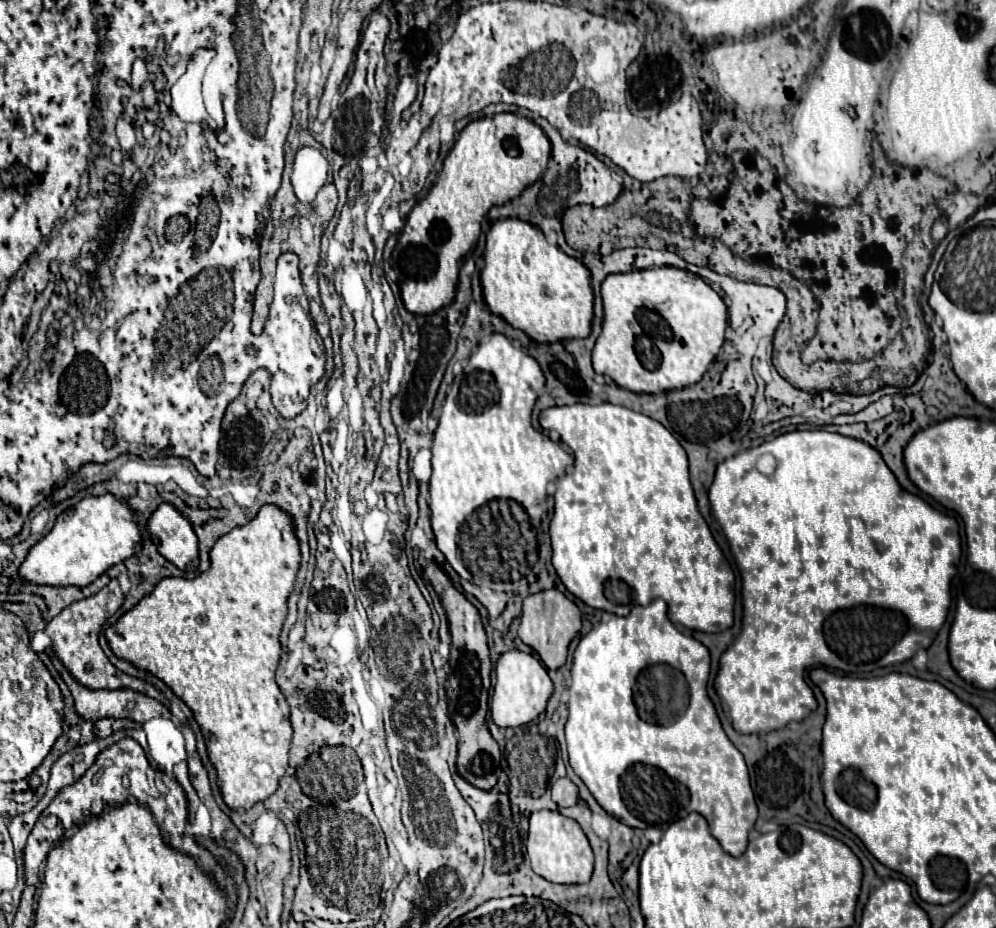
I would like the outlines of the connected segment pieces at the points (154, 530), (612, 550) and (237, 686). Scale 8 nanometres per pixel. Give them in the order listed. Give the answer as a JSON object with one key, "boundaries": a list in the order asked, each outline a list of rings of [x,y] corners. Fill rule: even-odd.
{"boundaries":[[[[162,503],[152,513],[148,531],[162,557],[182,571],[198,569],[198,537],[192,529],[192,523],[174,505]]],[[[576,403],[574,405],[553,406],[544,409],[540,413],[540,425],[544,429],[554,429],[560,433],[562,441],[572,449],[572,455],[576,459],[574,463],[574,471],[562,479],[556,481],[556,492],[554,495],[554,517],[550,521],[550,539],[552,539],[552,563],[556,567],[558,577],[562,579],[562,583],[566,585],[566,589],[578,597],[580,601],[584,601],[586,605],[594,607],[594,609],[604,609],[608,613],[616,613],[616,609],[620,611],[628,611],[636,599],[640,599],[640,603],[650,603],[654,597],[662,597],[668,601],[668,617],[674,625],[684,625],[688,629],[696,629],[696,631],[706,631],[706,633],[716,633],[716,631],[724,631],[734,623],[734,573],[728,565],[728,561],[724,559],[720,547],[716,545],[704,517],[698,511],[696,505],[696,497],[694,497],[694,489],[690,483],[690,475],[688,475],[688,457],[684,447],[678,443],[678,439],[666,429],[662,427],[662,423],[650,419],[644,413],[636,413],[628,407],[622,405],[612,405],[612,403],[600,403],[600,405],[590,405],[586,403]],[[612,587],[616,587],[616,591],[626,591],[624,595],[608,595],[608,591],[612,591]]],[[[262,505],[258,515],[250,523],[246,523],[244,527],[236,527],[228,535],[218,539],[218,543],[212,547],[210,561],[212,561],[210,569],[194,579],[182,579],[182,577],[162,579],[150,595],[146,595],[134,609],[124,613],[116,625],[106,629],[106,639],[118,657],[134,663],[138,669],[148,669],[150,673],[154,673],[194,711],[194,717],[196,717],[196,721],[204,733],[206,745],[208,745],[210,761],[218,771],[220,791],[222,791],[226,805],[230,809],[240,809],[240,807],[250,809],[254,803],[264,801],[278,789],[278,781],[288,767],[288,749],[290,749],[290,741],[292,741],[292,733],[294,733],[292,725],[290,725],[290,707],[276,683],[276,669],[278,669],[278,661],[280,661],[280,653],[282,653],[278,637],[282,631],[282,623],[288,615],[286,601],[294,593],[294,579],[296,579],[296,573],[300,567],[300,545],[298,545],[298,537],[296,537],[296,529],[294,529],[294,517],[288,511],[280,509],[278,505]]]]}

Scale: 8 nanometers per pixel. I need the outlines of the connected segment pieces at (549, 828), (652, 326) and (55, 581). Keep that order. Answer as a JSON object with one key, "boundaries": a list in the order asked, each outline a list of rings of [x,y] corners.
{"boundaries":[[[[536,811],[530,815],[530,833],[528,833],[528,855],[532,861],[534,873],[552,883],[588,883],[594,867],[594,853],[590,849],[588,837],[580,825],[560,815],[558,811]]],[[[676,267],[642,269],[630,273],[608,275],[602,283],[604,323],[592,351],[594,371],[608,375],[616,385],[634,393],[662,393],[684,389],[706,373],[720,353],[728,327],[728,307],[722,297],[700,277]]],[[[112,493],[98,497],[90,495],[58,515],[52,531],[30,549],[26,561],[20,567],[20,577],[36,585],[84,587],[112,565],[122,563],[140,549],[142,535],[138,523],[134,521],[134,509],[130,509],[124,499],[118,499]]]]}

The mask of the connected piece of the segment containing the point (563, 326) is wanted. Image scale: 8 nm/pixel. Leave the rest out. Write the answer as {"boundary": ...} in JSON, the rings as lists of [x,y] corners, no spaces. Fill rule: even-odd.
{"boundary":[[[520,219],[494,221],[486,235],[484,261],[486,265],[482,269],[482,291],[494,315],[500,315],[512,327],[522,329],[530,339],[538,343],[556,343],[574,337],[584,339],[590,335],[590,323],[594,317],[594,293],[590,285],[590,271],[582,261],[566,255],[558,245],[548,243],[544,233],[538,231],[538,227]]]}

